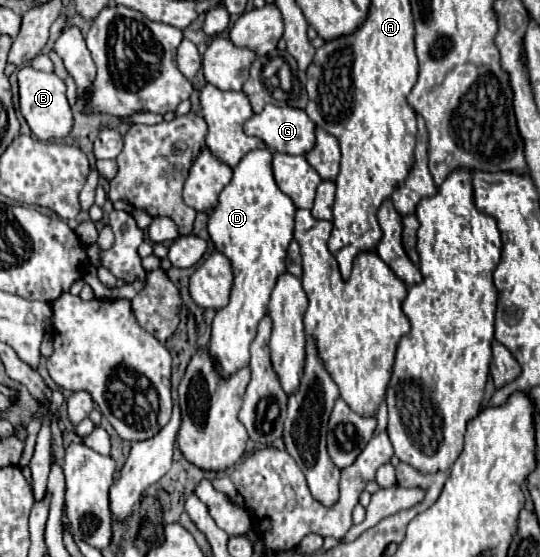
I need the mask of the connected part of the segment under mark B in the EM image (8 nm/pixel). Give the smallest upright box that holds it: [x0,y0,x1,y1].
[17,67,73,141]

